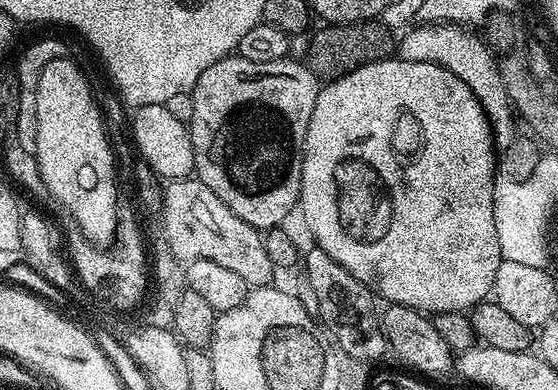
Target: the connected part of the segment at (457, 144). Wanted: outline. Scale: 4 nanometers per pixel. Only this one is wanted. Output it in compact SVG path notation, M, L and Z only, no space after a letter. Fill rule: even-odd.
M400 58L380 60L359 70L351 70L351 74L343 78L328 81L318 94L315 110L311 110L311 122L307 126L299 212L305 215L303 224L309 229L312 243L331 254L331 258L335 258L343 270L359 278L359 282L363 282L382 301L426 314L468 313L492 293L495 273L502 261L493 213L493 177L496 170L495 137L489 127L489 119L485 117L485 107L464 82L449 70L431 62Z

